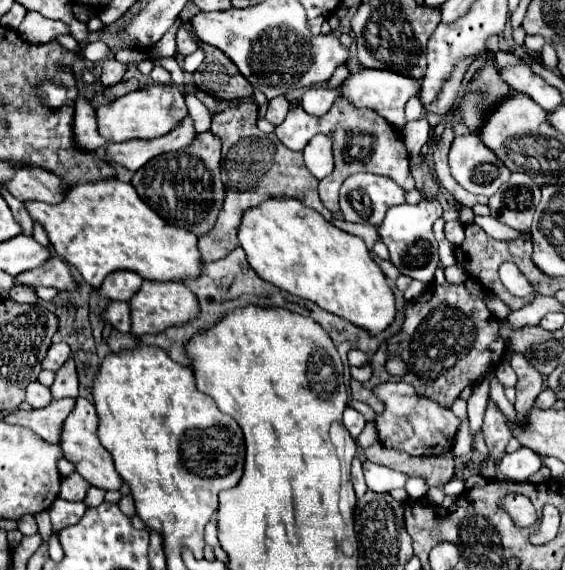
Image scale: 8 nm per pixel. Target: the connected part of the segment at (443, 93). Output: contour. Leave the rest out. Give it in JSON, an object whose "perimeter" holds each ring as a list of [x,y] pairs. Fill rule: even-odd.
{"perimeter":[[[452,71],[452,77],[442,85],[436,101],[428,103],[426,109],[432,111],[432,113],[438,113],[438,115],[444,115],[448,109],[454,107],[454,101],[460,93],[460,85],[462,85],[462,79],[464,79],[464,73],[460,71]]]}

